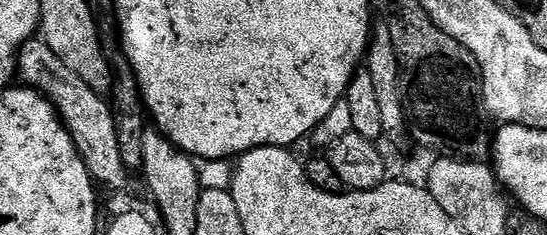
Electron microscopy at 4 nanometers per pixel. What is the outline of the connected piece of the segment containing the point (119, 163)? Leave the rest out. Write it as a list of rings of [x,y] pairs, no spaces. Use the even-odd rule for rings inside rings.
[[[42,40],[26,42],[19,48],[17,55],[17,74],[28,87],[50,98],[59,112],[67,131],[79,149],[79,155],[85,160],[92,178],[100,187],[112,186],[115,190],[123,190],[127,186],[127,170],[129,163],[123,157],[121,144],[117,136],[115,112],[104,95],[99,94],[77,72],[73,72]]]

